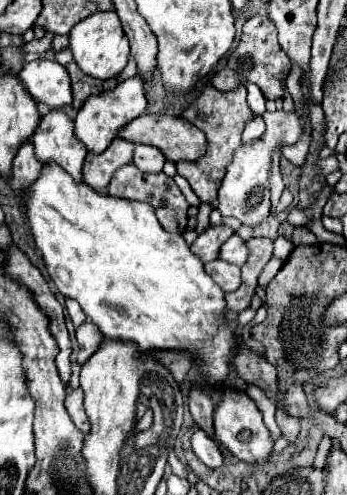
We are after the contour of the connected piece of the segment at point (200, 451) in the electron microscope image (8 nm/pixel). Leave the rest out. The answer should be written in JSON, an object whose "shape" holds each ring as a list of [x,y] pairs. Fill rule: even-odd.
{"shape":[[[195,429],[195,433],[191,435],[191,447],[193,447],[193,453],[211,469],[215,467],[221,467],[223,465],[223,457],[221,457],[221,451],[217,447],[217,443],[213,439],[209,439],[205,435],[205,431],[201,429]]]}

